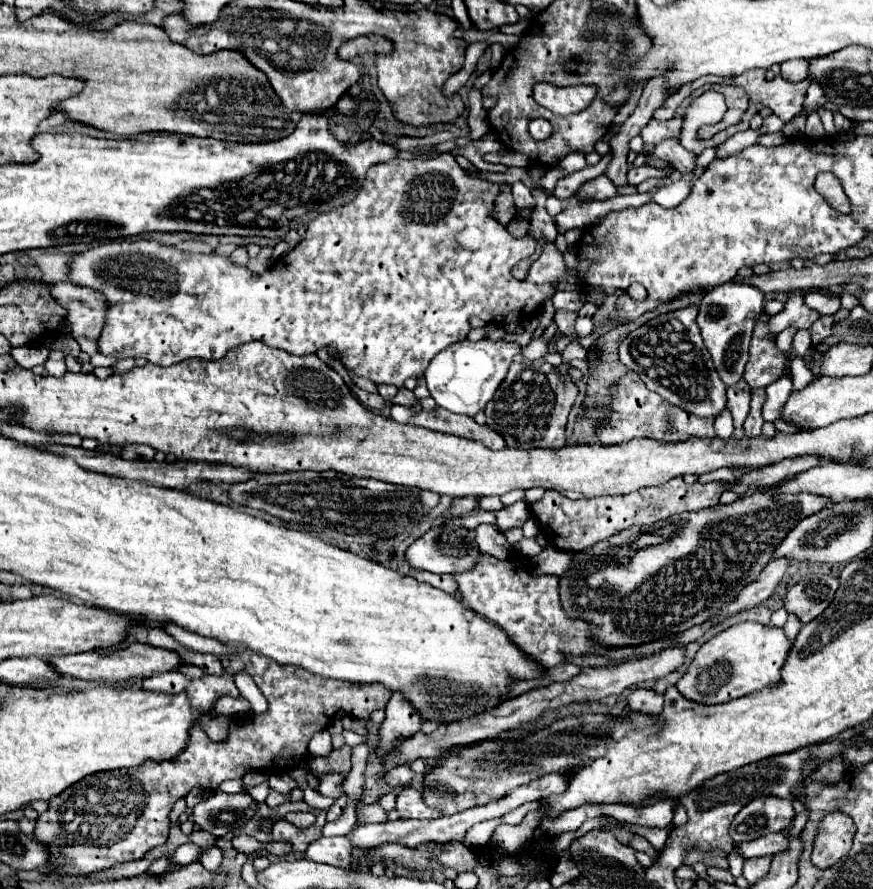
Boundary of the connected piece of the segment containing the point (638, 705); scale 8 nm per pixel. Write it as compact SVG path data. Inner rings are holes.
M634 689L628 695L628 705L632 707L632 711L640 711L640 713L656 715L656 711L662 711L662 703L664 703L664 695L652 689Z

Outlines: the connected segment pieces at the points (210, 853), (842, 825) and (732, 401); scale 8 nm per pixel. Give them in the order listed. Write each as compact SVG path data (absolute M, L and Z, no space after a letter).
M210 846L203 851L200 862L208 871L216 870L223 859L223 851L217 846Z
M832 813L822 819L814 851L812 863L820 869L827 869L830 865L838 863L842 857L848 855L850 843L854 835L854 823L844 813Z
M740 379L738 383L734 383L732 387L728 387L728 411L734 417L734 428L732 437L741 439L745 435L743 429L744 419L750 411L750 387L746 385L744 379Z

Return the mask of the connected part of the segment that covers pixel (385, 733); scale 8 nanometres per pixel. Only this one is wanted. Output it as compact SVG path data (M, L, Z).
M392 695L388 707L386 707L386 719L380 725L380 751L390 751L392 749L392 741L400 735L408 737L420 731L422 719L420 715L416 715L416 711L412 711L410 703L404 703L404 699L400 699L400 695Z

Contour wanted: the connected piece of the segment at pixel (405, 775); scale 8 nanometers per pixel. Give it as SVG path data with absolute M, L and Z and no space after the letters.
M398 765L398 767L392 767L388 771L384 771L380 775L380 779L384 779L390 787L402 787L402 785L408 785L414 777L414 771L408 767L408 765Z

